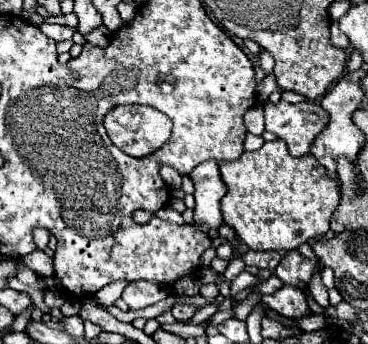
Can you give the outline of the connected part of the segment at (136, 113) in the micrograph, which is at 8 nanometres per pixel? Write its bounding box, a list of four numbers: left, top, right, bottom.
[104,105,172,157]

